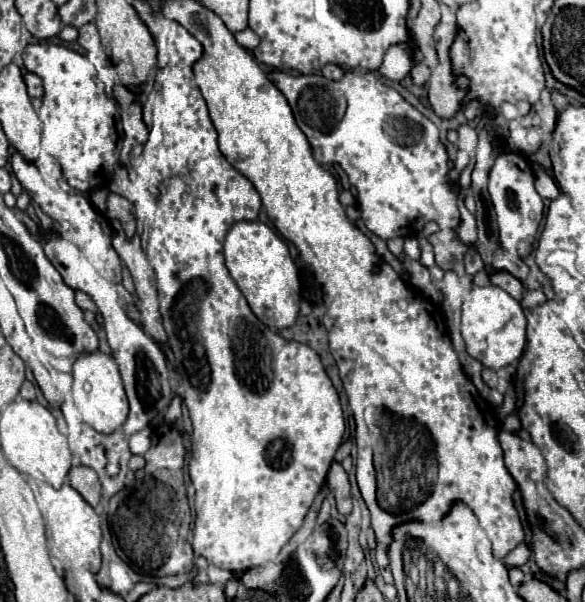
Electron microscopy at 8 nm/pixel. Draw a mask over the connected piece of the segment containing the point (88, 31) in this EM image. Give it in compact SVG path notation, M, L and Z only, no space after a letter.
M88 22L88 24L78 28L78 44L86 52L98 52L100 50L100 36L98 36L94 22Z

